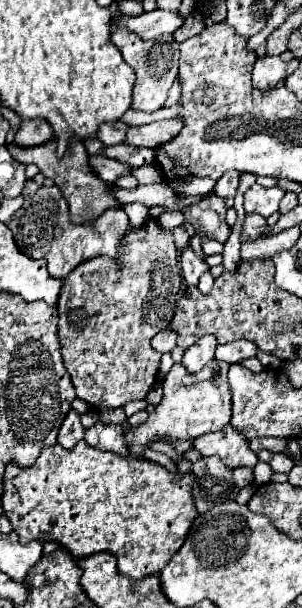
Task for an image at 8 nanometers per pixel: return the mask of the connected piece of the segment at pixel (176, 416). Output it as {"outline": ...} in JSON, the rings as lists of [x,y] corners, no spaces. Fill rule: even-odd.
{"outline":[[[213,360],[203,370],[191,374],[183,364],[175,364],[163,380],[163,398],[149,414],[147,422],[141,426],[131,426],[125,430],[127,450],[133,458],[143,458],[143,452],[151,442],[165,438],[167,442],[195,440],[209,432],[219,432],[231,422],[231,388],[227,384],[229,364]]]}

